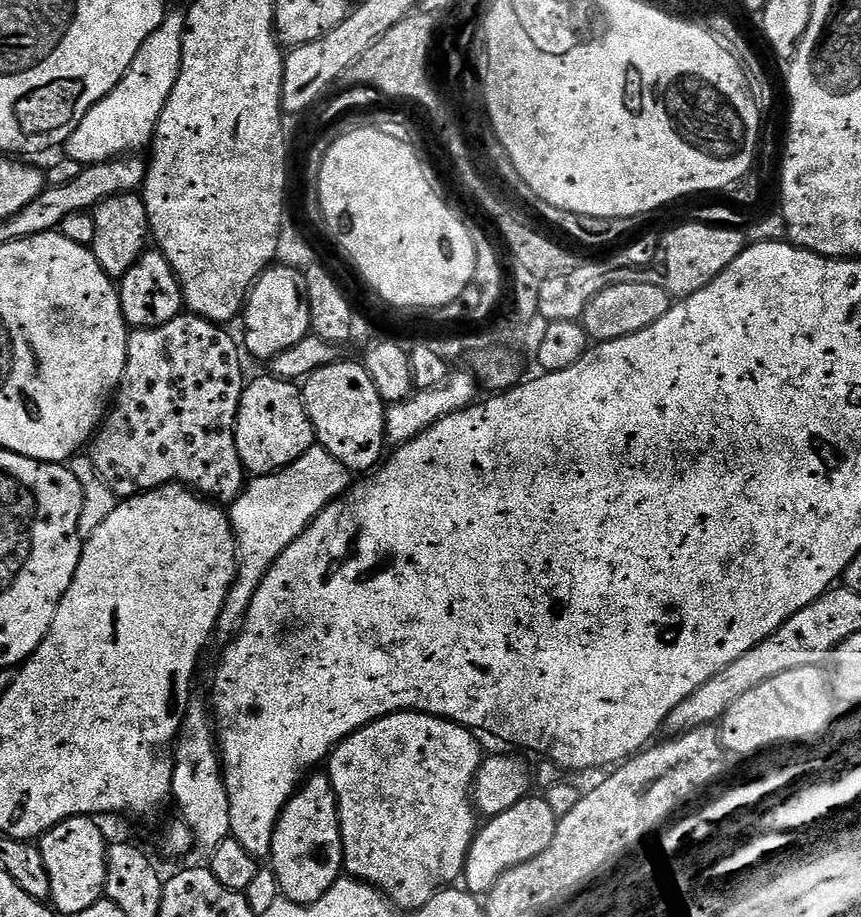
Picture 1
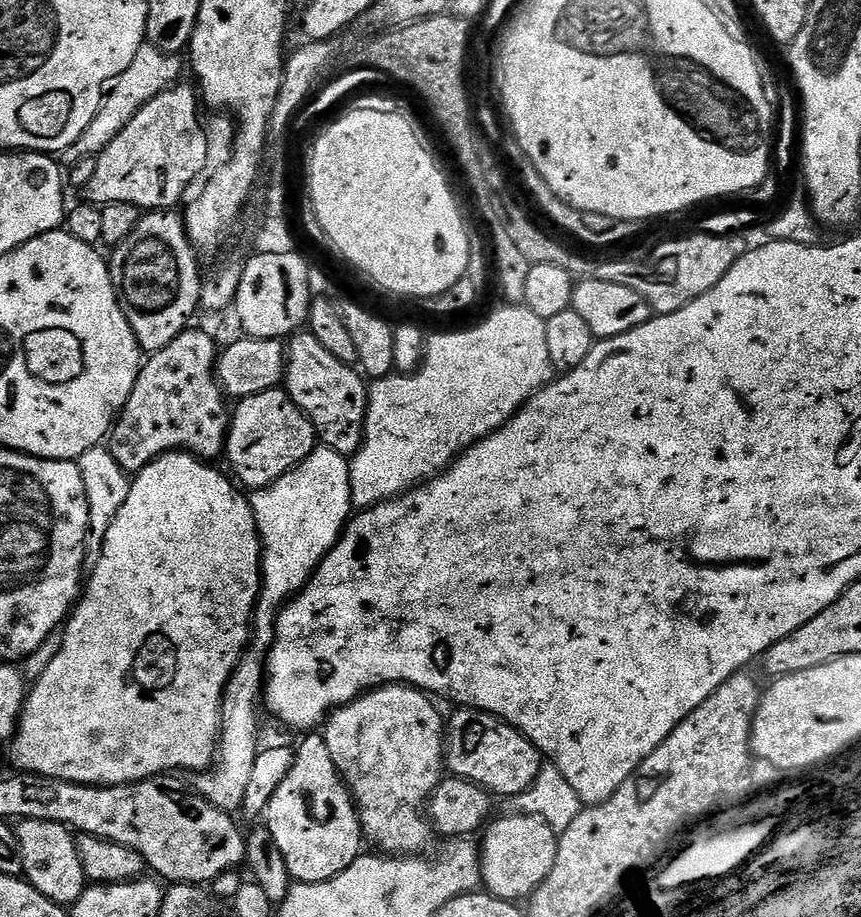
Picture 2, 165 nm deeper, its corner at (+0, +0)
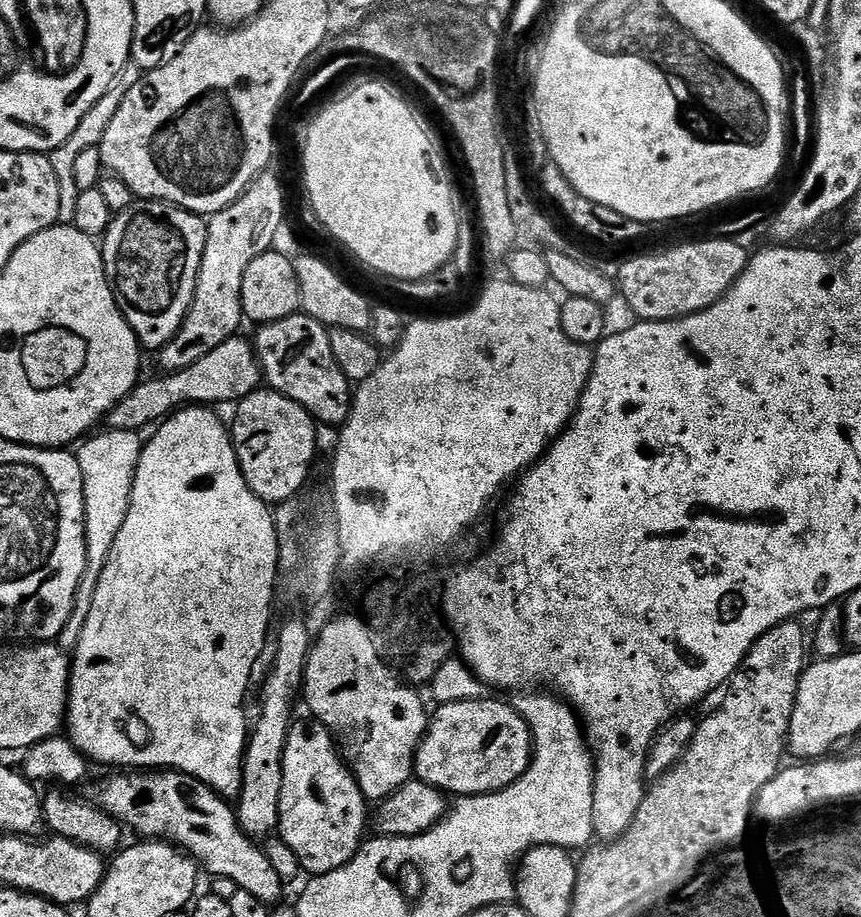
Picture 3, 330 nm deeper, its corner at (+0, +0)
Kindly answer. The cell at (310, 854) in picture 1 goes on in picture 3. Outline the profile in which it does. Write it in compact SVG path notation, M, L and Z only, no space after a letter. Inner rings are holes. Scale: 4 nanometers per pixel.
M314 718L297 719L288 732L282 758L282 792L277 806L279 839L297 856L309 877L346 866L365 843L370 804L348 765L340 759L332 735Z

